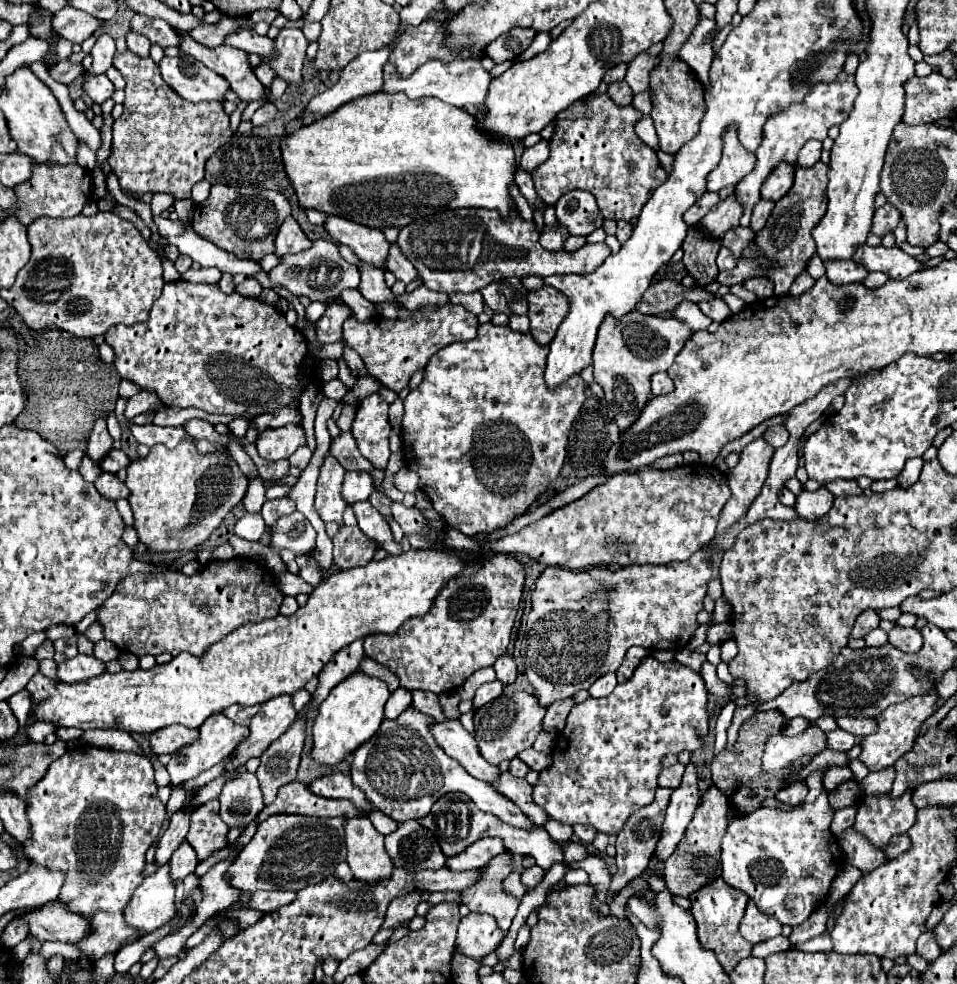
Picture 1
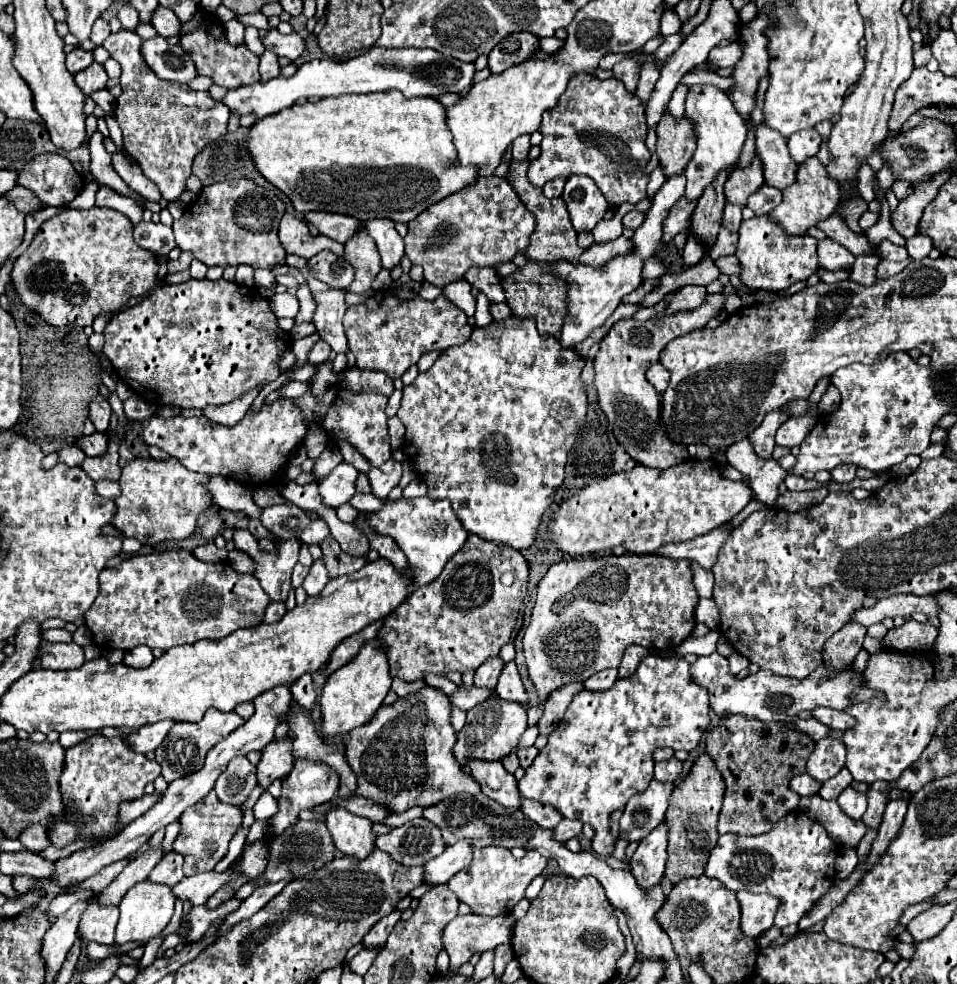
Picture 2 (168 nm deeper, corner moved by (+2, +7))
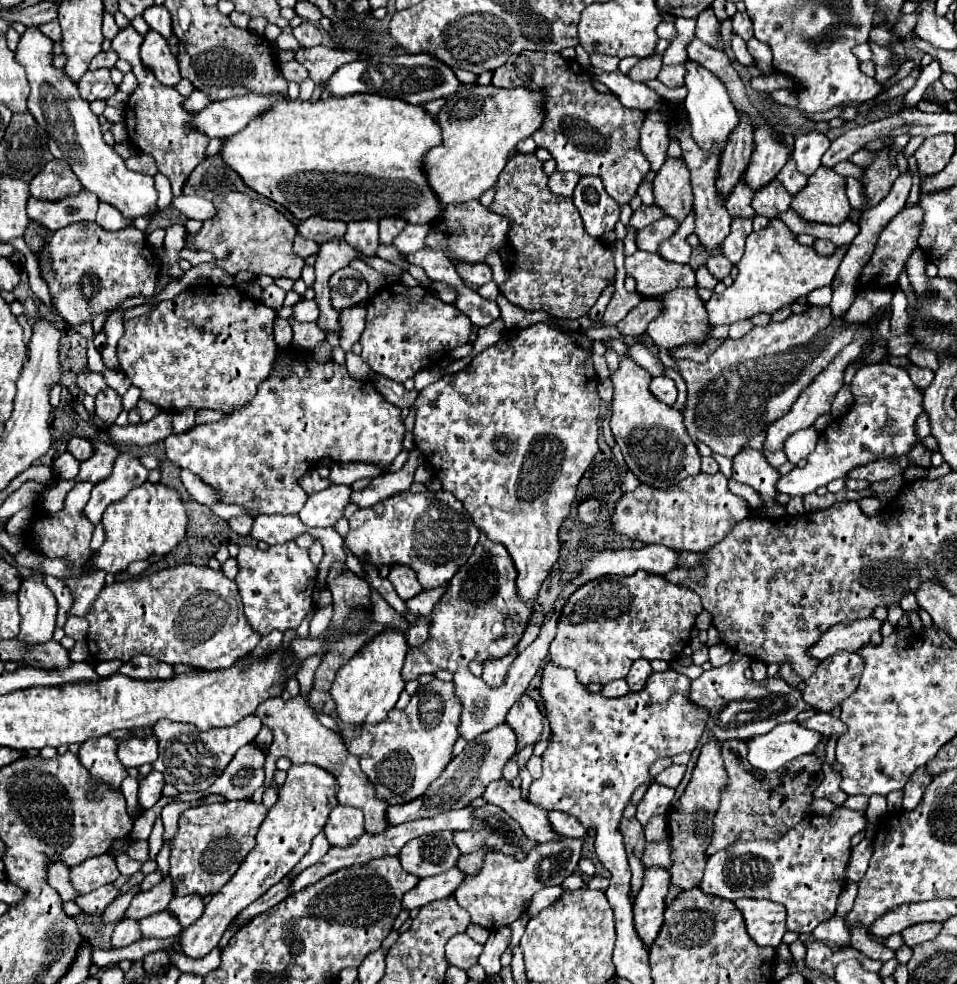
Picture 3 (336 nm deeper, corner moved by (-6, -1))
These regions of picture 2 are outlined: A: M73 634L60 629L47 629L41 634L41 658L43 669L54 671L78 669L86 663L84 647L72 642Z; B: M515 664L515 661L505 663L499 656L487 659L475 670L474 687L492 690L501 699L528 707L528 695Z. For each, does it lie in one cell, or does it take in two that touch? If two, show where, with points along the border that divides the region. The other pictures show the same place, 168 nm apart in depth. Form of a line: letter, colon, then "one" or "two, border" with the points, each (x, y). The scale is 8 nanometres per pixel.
A: two, border (42, 640), (57, 642), (71, 642)
B: two, border (505, 663), (498, 674), (494, 690)

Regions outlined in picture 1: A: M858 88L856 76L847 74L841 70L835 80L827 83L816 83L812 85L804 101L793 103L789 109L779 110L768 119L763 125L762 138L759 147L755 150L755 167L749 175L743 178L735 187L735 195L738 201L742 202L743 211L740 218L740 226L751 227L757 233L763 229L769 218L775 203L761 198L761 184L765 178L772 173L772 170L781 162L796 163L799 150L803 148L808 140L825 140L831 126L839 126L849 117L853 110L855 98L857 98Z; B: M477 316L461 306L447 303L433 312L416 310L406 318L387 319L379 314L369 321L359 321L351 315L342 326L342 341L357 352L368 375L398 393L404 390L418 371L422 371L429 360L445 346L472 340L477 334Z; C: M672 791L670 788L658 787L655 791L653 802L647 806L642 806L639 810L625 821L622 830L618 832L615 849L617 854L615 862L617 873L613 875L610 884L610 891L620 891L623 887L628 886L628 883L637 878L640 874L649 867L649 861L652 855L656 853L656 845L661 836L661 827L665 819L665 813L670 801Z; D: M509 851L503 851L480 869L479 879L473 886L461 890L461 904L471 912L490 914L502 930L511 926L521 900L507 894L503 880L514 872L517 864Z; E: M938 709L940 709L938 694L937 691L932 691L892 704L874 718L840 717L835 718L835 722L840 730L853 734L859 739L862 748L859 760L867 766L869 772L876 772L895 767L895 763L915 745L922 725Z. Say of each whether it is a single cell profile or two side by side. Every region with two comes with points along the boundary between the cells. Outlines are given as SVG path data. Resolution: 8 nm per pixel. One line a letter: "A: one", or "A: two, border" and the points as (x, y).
A: two, border (760, 197), (752, 207), (749, 220), (750, 226)
B: one
C: one
D: one
E: two, border (874, 718), (876, 730), (859, 740)

